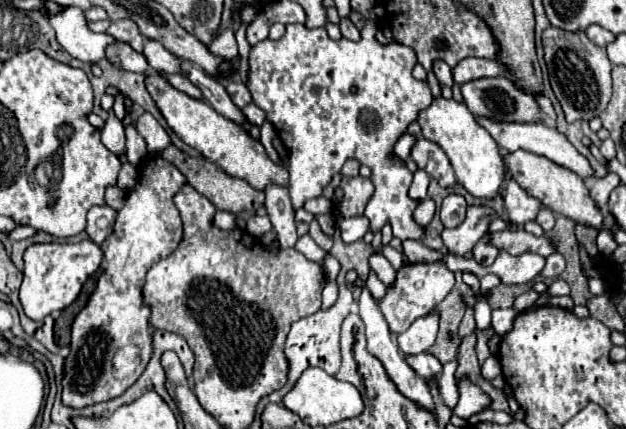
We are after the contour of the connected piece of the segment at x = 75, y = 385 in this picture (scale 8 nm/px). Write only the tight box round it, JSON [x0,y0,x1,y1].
[63,156,187,408]

